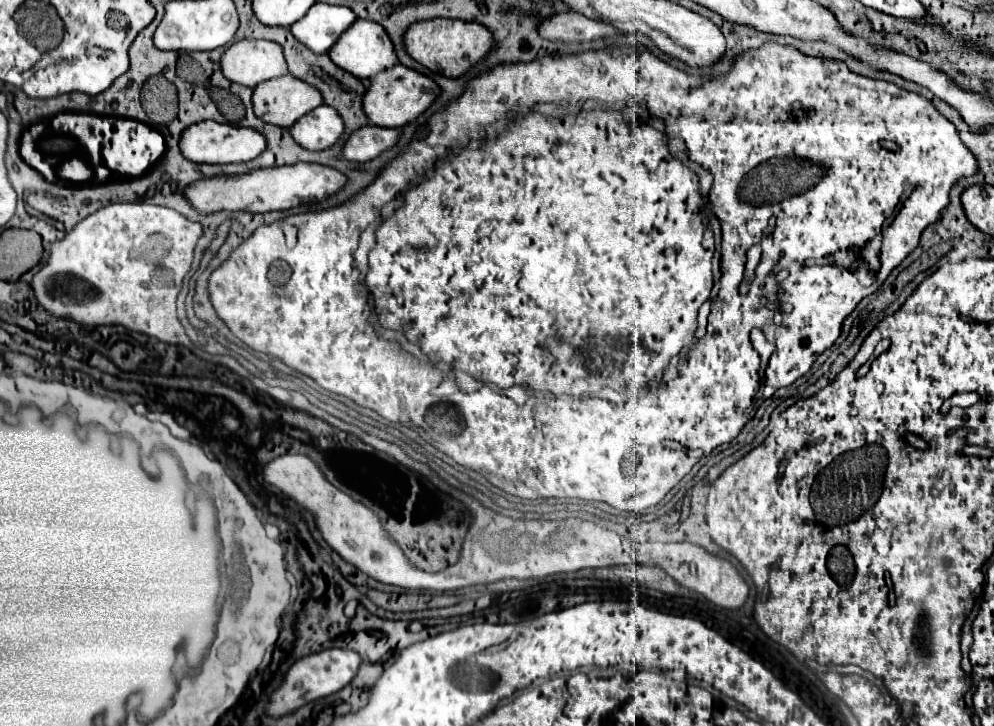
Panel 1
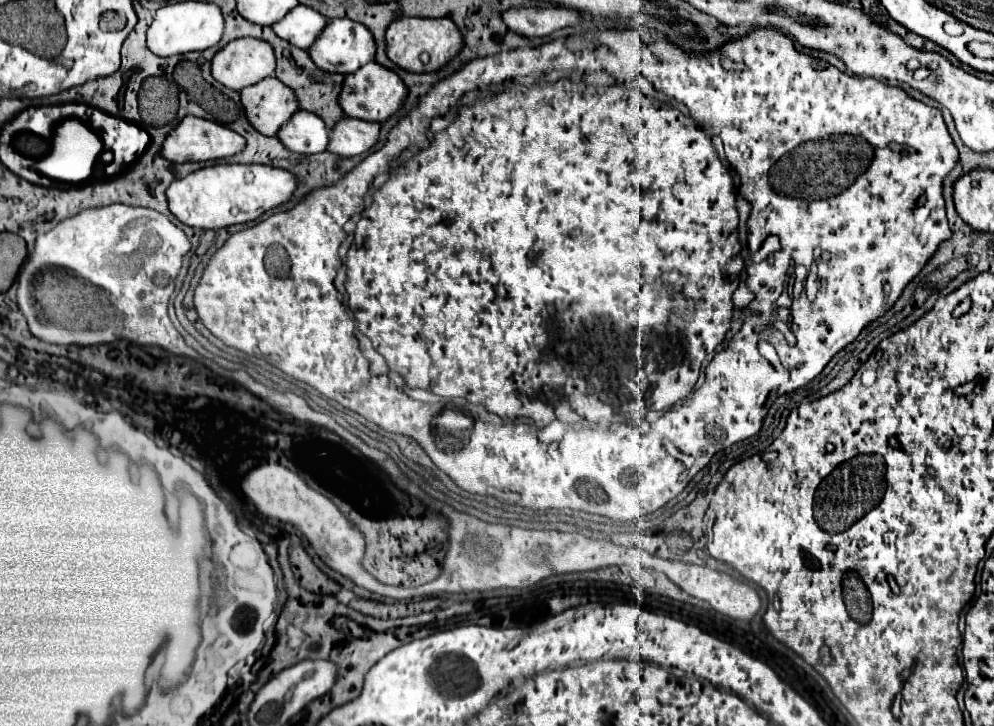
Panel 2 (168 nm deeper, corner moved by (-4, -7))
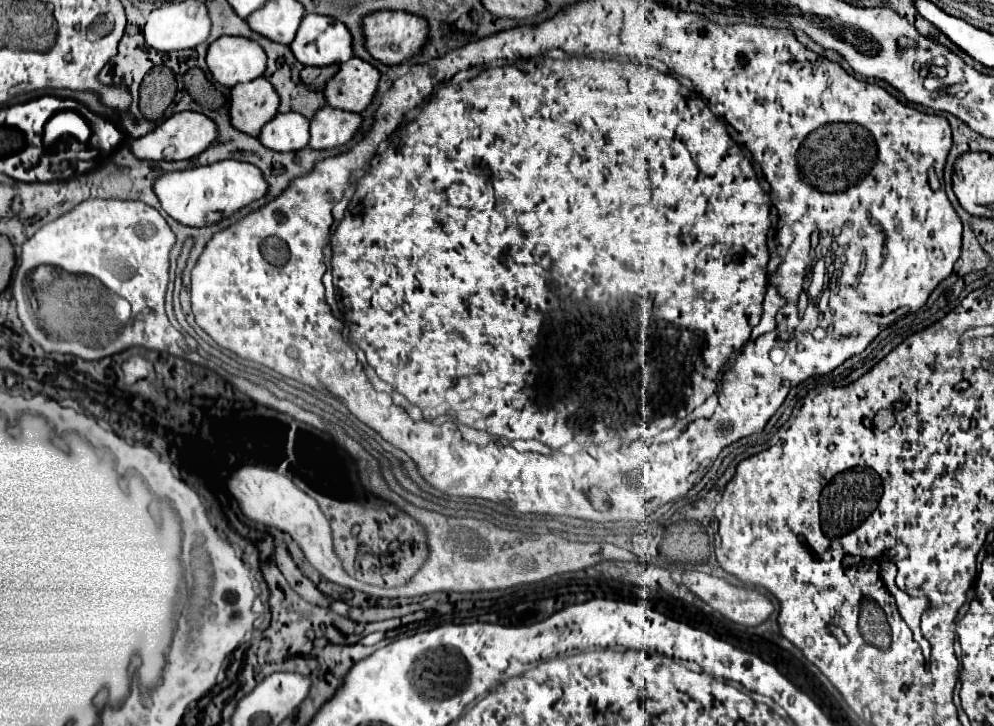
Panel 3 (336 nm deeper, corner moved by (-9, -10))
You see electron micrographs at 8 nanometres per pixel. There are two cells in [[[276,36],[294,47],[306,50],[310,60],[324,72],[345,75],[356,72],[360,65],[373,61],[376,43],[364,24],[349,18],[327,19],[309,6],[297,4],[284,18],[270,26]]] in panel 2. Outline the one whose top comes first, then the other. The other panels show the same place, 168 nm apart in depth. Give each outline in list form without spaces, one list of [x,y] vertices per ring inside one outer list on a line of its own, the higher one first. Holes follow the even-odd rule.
[[[297,4],[284,18],[277,20],[270,28],[276,36],[289,42],[294,47],[306,50],[316,39],[327,23],[327,18],[309,6]]]
[[[349,18],[327,19],[324,28],[317,33],[316,39],[307,48],[310,60],[324,72],[345,75],[356,72],[360,65],[373,61],[376,52],[376,43],[372,33],[364,24],[356,23]]]

